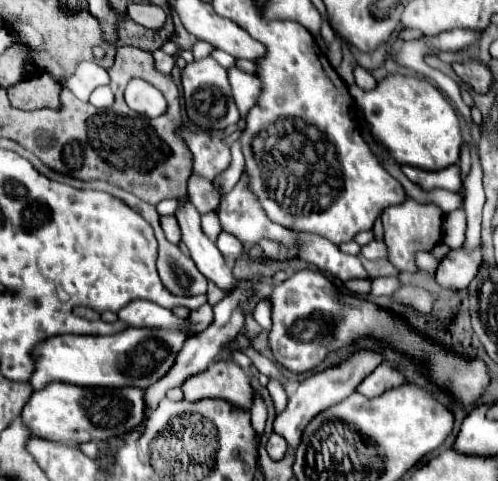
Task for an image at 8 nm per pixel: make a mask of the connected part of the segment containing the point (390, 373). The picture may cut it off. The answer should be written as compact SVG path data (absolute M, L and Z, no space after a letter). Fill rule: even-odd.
M382 363L356 387L356 391L364 397L374 399L374 397L380 397L384 391L394 389L402 383L404 383L404 377L396 369L392 369L388 363Z

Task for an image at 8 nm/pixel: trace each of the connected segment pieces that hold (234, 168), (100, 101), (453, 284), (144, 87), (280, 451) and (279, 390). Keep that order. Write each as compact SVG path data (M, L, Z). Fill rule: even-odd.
M239 140L231 145L232 161L230 166L218 175L212 182L214 187L221 193L230 192L239 181L245 166L245 159L241 150Z
M102 85L102 87L96 87L90 95L90 103L94 107L100 107L100 109L106 109L112 105L112 91L108 85Z
M452 249L436 269L436 283L450 291L462 291L474 279L474 273L482 265L482 251Z
M136 78L129 82L124 98L130 109L138 115L160 117L166 111L166 99L162 93L142 79Z
M272 433L270 439L268 439L268 443L266 443L268 455L274 457L274 459L282 459L286 455L286 449L288 449L286 439L282 435L278 435L278 433Z
M270 379L270 381L268 381L268 391L270 391L272 401L274 401L274 405L276 405L276 413L280 413L280 411L286 407L286 401L288 401L282 383L276 381L276 379Z

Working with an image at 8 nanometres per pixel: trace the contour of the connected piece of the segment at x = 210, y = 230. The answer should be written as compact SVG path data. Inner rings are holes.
M218 207L216 209L212 209L212 211L208 211L206 215L202 215L202 229L208 233L208 237L212 239L212 241L216 241L216 237L218 237L218 233L222 231L222 225L220 225L220 217L218 217Z

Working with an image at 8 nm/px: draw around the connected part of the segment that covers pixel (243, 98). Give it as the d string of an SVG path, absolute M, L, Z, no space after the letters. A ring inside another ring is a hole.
M236 67L228 69L228 81L230 81L232 95L234 95L234 101L238 105L238 111L244 117L250 111L250 107L254 105L254 101L258 99L260 81L258 81L256 75L244 73L244 71L236 69Z

